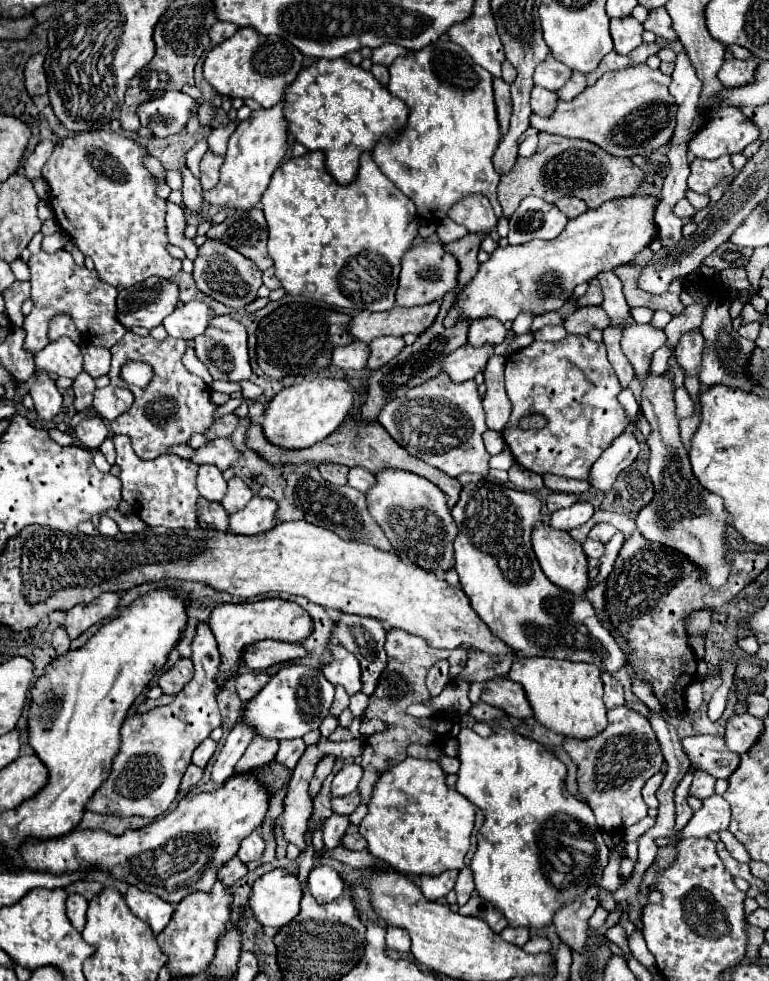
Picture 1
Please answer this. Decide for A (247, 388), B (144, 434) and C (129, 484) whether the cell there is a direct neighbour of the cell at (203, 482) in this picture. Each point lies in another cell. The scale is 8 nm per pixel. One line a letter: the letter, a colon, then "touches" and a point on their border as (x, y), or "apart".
A: apart
B: apart
C: touches (196, 483)

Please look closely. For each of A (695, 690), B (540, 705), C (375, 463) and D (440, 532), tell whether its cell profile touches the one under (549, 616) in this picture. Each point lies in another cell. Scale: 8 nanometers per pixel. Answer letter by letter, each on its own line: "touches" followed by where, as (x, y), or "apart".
A: apart
B: touches (561, 658)
C: touches (458, 497)
D: touches (455, 536)

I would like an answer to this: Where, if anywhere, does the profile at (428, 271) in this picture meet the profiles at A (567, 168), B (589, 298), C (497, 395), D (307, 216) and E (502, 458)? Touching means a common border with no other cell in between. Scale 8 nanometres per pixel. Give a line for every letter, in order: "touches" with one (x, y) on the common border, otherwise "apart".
A: apart
B: apart
C: apart
D: touches (400, 271)
E: apart

